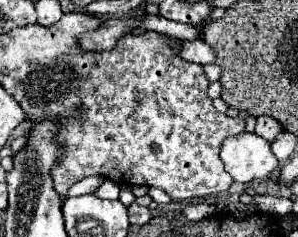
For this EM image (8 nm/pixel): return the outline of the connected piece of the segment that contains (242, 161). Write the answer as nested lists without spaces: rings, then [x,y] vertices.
[[[246,131],[242,135],[228,137],[222,143],[220,159],[224,161],[226,173],[230,173],[232,179],[240,181],[240,183],[248,183],[248,181],[254,181],[254,179],[266,179],[266,177],[270,177],[278,169],[278,159],[272,155],[270,143],[266,139],[262,139],[260,135],[246,133]]]

